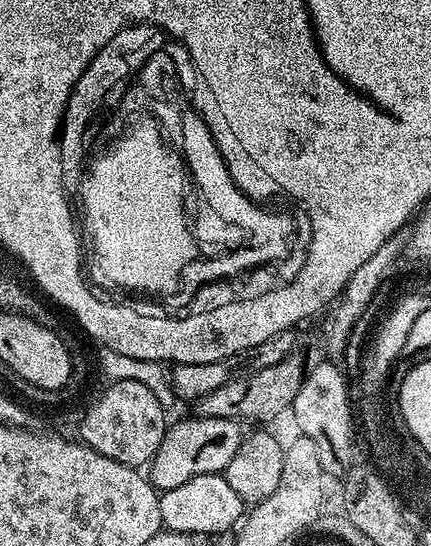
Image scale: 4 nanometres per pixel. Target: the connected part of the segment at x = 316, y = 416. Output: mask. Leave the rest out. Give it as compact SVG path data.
M337 362L318 363L307 370L305 379L300 385L300 393L296 393L292 416L301 434L306 435L316 445L318 455L322 459L323 468L330 469L350 451L350 434L354 431L354 423L350 420L350 391L346 388L346 379L337 367Z

